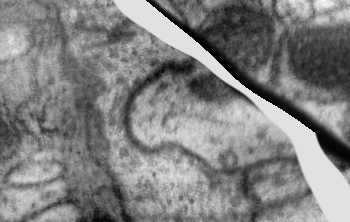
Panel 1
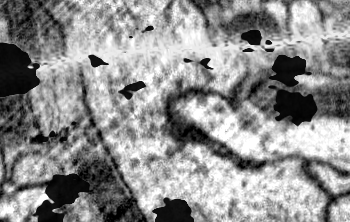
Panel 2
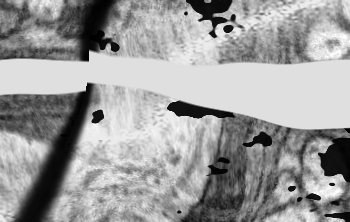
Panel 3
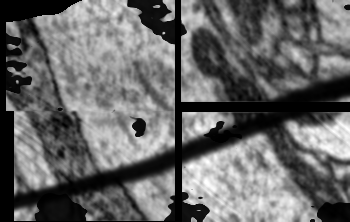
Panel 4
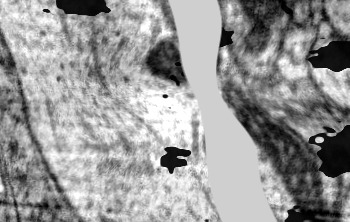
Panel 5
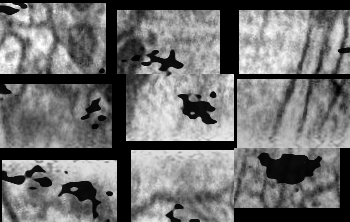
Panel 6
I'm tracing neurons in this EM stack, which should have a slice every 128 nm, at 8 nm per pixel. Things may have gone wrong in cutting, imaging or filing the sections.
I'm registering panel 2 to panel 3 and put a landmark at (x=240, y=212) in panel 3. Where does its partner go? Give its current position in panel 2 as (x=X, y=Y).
(x=71, y=168)

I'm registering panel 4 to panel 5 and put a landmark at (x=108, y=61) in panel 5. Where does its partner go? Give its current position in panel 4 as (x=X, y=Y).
(x=162, y=69)

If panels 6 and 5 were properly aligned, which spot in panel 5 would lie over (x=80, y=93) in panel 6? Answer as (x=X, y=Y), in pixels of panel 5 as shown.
(x=258, y=94)

